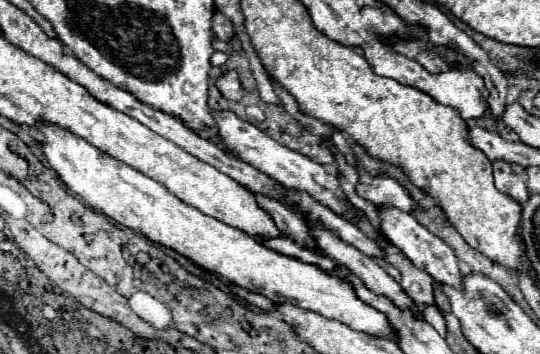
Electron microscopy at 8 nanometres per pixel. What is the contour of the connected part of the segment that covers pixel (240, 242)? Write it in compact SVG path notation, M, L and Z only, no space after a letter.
M41 120L33 128L43 136L39 146L51 168L59 174L65 186L79 194L93 210L103 212L133 232L139 232L149 240L187 256L197 266L215 272L241 288L267 296L275 304L297 304L325 318L341 320L353 330L393 338L393 328L389 328L385 316L381 316L381 312L373 312L367 304L361 304L361 300L353 296L353 288L349 288L349 284L341 284L341 280L333 280L333 276L317 272L313 264L301 264L291 256L281 256L279 252L273 252L255 238L247 236L243 230L199 212L197 208L181 202L161 182L141 174L57 124Z

